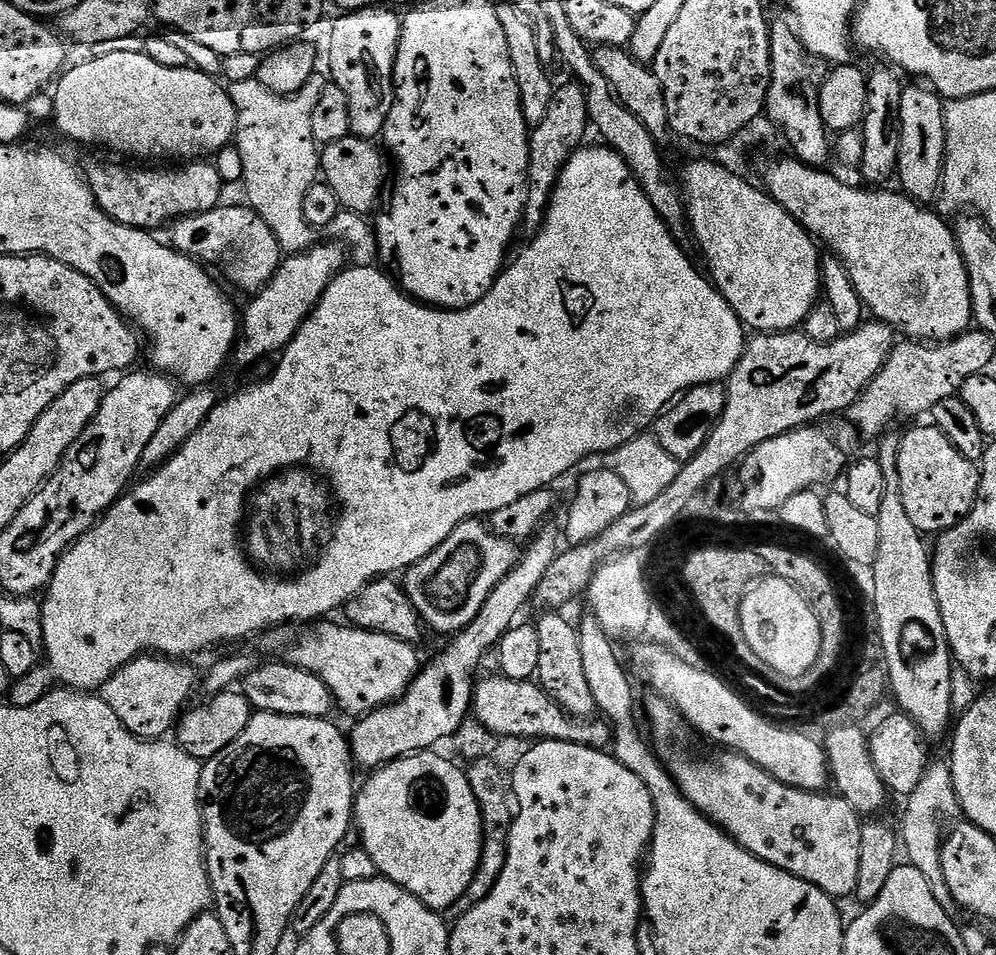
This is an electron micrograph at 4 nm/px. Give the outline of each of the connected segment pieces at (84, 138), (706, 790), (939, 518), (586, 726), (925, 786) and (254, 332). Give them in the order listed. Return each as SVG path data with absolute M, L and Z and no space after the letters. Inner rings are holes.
M108 50L105 56L96 56L85 64L73 63L59 77L56 88L56 128L68 140L77 140L80 144L97 144L100 148L109 148L112 152L121 152L124 156L137 156L140 162L196 162L201 158L215 157L229 147L236 138L236 107L228 96L228 88L215 76L202 74L191 66L186 68L171 68L170 66L158 66L154 58L150 58L143 50L136 52L116 52L120 50Z
M652 698L648 704L648 720L657 738L664 743L664 752L669 756L666 767L680 795L685 796L707 820L724 829L737 844L741 844L759 860L765 860L770 866L786 870L786 874L794 874L794 878L802 878L818 886L818 890L830 897L851 897L855 893L858 886L858 842L862 838L862 817L854 810L854 806L850 806L850 802L843 800L839 794L819 796L815 792L803 792L801 788L786 786L738 752L716 750L712 760L707 760L700 756L698 749L687 744L689 729L666 700Z
M927 427L912 428L901 435L898 473L902 484L902 502L906 505L910 522L914 522L922 534L939 534L956 527L971 514L976 505L980 470L973 461L958 454L954 442L950 442L942 430Z
M499 674L489 675L475 685L471 711L474 719L482 722L495 736L535 742L541 738L581 744L587 748L603 749L612 739L612 729L600 718L577 718L564 711L548 693L532 680L508 680Z
M944 746L940 755L933 755L916 790L906 798L904 822L900 825L901 843L907 861L914 865L926 877L934 898L947 913L955 915L958 905L946 885L945 874L942 871L941 850L946 838L946 829L960 815L960 803L953 788L951 749ZM947 825L947 826L946 826ZM946 826L946 827L945 827Z
M320 242L305 252L289 255L281 263L272 281L249 299L252 301L248 309L242 312L242 331L234 349L235 359L240 359L244 364L252 364L267 356L275 357L288 347L288 343L304 325L304 319L316 308L332 277L346 267L345 249L339 243L327 243Z

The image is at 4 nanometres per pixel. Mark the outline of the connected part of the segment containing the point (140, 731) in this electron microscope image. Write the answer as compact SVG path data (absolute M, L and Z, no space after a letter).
M141 654L116 671L103 684L100 695L132 736L143 740L161 739L175 727L184 702L195 682L197 685L198 676L196 680L196 672L188 664L191 663L159 654Z

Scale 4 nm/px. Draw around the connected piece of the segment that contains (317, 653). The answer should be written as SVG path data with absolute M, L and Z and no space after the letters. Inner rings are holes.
M289 622L275 625L259 633L260 648L268 655L265 657L292 664L322 678L335 707L341 708L351 718L369 716L375 708L394 703L412 685L422 664L422 660L416 657L417 649L413 645L368 628L354 628L343 623L323 624Z

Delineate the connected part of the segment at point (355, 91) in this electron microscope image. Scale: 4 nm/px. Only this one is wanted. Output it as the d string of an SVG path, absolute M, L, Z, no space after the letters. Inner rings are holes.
M358 8L345 11L332 24L332 33L328 36L328 72L331 83L346 94L346 102L350 105L351 135L363 140L375 141L383 137L386 118L390 118L390 110L396 101L396 82L392 79L392 71L396 65L396 55L400 45L401 17L395 16L388 8Z

